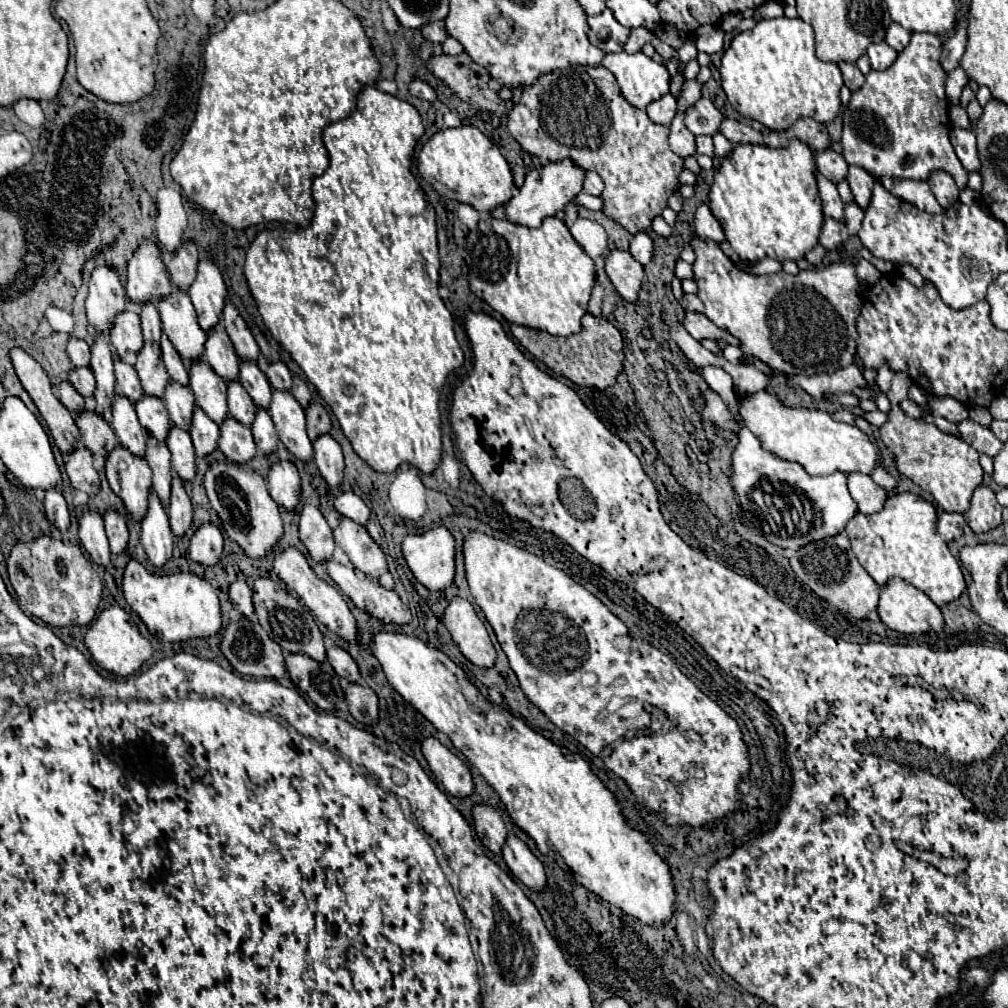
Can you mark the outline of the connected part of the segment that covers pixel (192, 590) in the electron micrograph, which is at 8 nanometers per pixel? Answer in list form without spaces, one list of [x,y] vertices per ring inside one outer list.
[[[131,557],[123,573],[123,595],[147,629],[161,641],[187,641],[193,637],[213,635],[221,629],[221,609],[215,589],[191,571],[157,575]]]

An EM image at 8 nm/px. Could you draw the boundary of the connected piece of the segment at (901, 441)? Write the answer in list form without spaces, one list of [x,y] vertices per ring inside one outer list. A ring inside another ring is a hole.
[[[895,373],[891,387],[887,391],[887,399],[891,401],[891,411],[887,413],[887,423],[879,429],[879,439],[895,455],[893,463],[903,477],[911,479],[921,489],[929,491],[937,501],[937,505],[943,507],[945,511],[965,513],[969,509],[969,499],[973,495],[973,489],[983,481],[979,453],[963,439],[939,431],[937,425],[909,417],[901,409],[901,401],[907,399],[909,387],[911,387],[909,375]]]

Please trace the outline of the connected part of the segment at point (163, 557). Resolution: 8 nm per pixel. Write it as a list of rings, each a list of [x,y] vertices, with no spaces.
[[[149,491],[149,509],[147,515],[141,519],[141,543],[155,567],[163,567],[165,561],[171,557],[173,531],[167,511],[155,491]]]

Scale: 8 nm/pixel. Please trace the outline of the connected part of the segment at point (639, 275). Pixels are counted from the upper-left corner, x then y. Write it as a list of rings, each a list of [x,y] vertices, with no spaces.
[[[613,247],[605,259],[605,271],[625,301],[635,301],[643,281],[643,265],[629,251]]]

